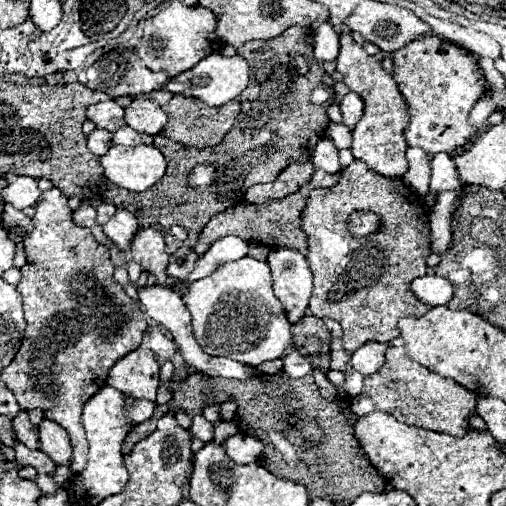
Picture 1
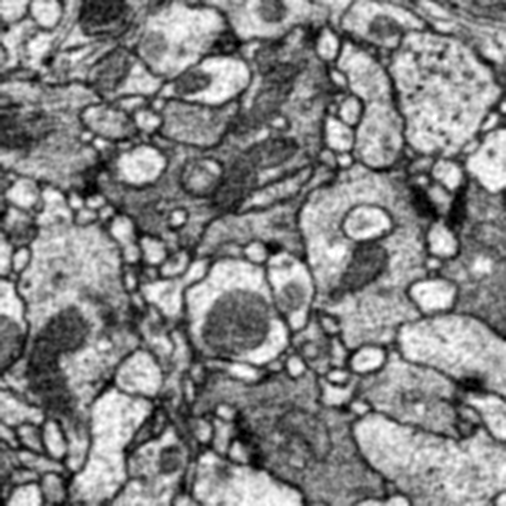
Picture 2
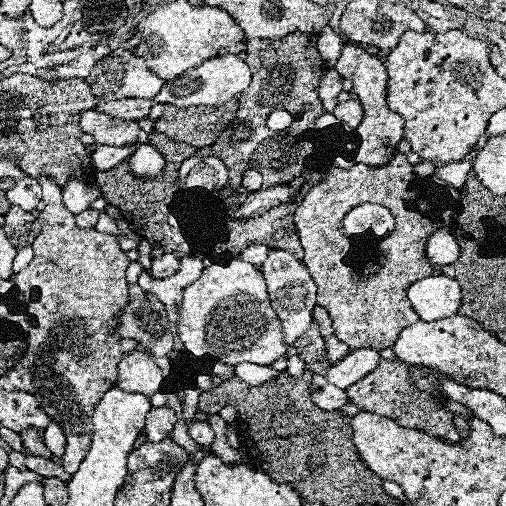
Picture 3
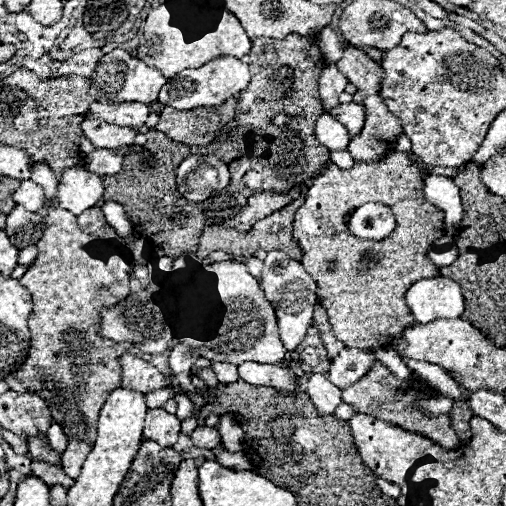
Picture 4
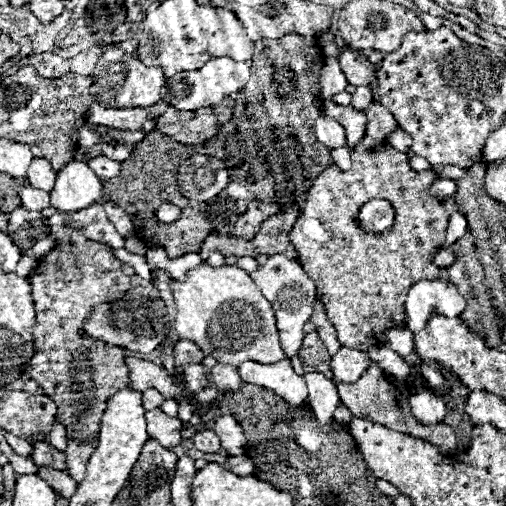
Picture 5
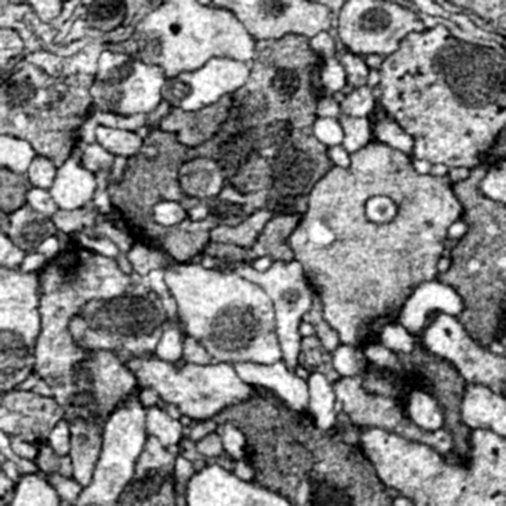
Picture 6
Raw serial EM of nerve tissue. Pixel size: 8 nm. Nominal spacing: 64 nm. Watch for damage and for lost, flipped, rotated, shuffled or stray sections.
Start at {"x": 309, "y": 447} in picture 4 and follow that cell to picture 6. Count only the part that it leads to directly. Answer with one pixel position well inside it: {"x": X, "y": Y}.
{"x": 325, "y": 480}

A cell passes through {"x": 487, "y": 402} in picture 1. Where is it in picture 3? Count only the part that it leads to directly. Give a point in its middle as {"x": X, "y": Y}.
{"x": 493, "y": 409}

